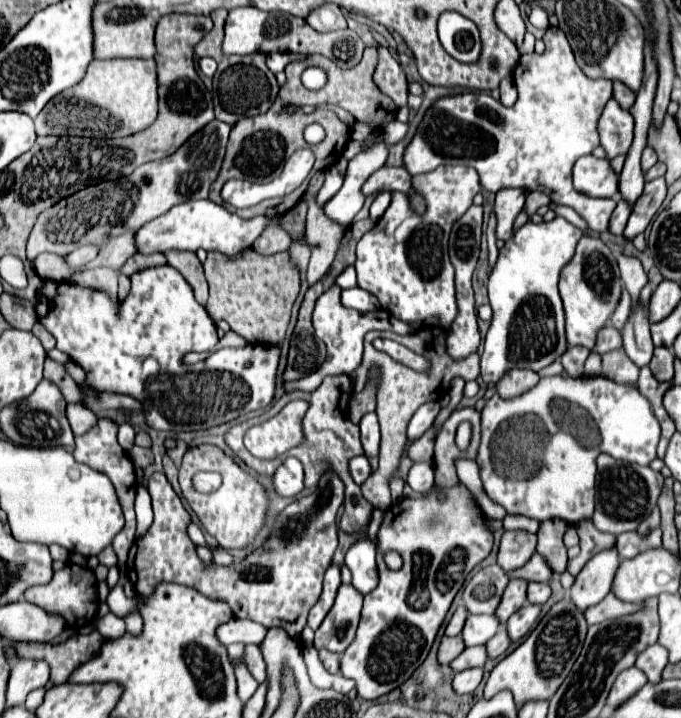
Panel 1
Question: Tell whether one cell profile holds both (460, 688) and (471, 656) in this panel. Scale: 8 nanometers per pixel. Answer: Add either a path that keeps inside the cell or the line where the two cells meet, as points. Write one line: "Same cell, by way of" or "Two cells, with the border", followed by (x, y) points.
Two cells, with the border (454, 674), (471, 668), (482, 668)

